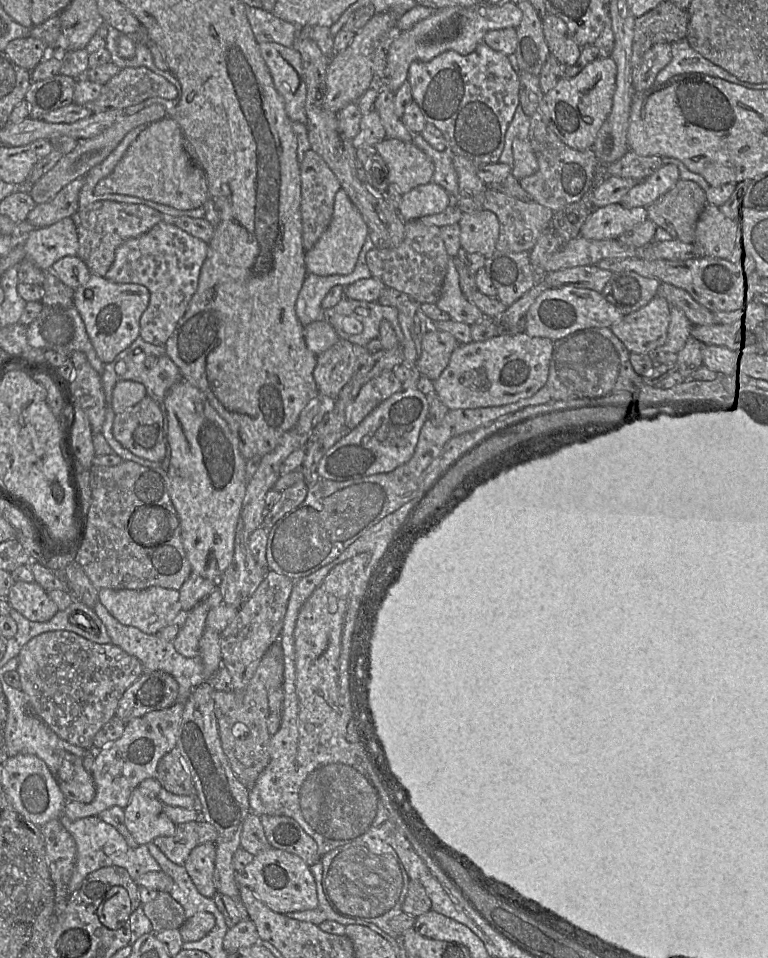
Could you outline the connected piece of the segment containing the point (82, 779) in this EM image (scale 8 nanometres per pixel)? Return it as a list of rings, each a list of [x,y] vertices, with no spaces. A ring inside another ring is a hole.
[[[76,756],[73,778],[68,782],[58,781],[58,785],[66,801],[90,803],[96,795],[95,783],[83,766],[83,757]]]

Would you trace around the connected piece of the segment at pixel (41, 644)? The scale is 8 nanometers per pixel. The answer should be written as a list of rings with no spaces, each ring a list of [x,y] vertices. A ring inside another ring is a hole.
[[[63,630],[35,636],[22,647],[17,659],[20,689],[26,694],[32,712],[61,739],[85,749],[93,748],[96,733],[115,716],[124,692],[144,673],[141,662],[118,646],[112,643],[96,644],[76,633]]]

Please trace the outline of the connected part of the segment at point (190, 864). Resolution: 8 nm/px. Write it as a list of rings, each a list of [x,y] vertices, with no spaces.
[[[205,843],[191,851],[184,865],[198,892],[206,898],[213,898],[217,893],[214,884],[215,858],[216,844]]]

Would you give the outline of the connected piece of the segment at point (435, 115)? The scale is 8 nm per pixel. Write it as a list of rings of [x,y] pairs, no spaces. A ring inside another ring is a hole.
[[[485,42],[469,55],[446,51],[428,62],[413,61],[408,70],[412,98],[418,104],[427,123],[435,125],[445,137],[448,148],[482,164],[498,163],[504,148],[505,134],[519,105],[520,80],[507,55],[491,49]]]

